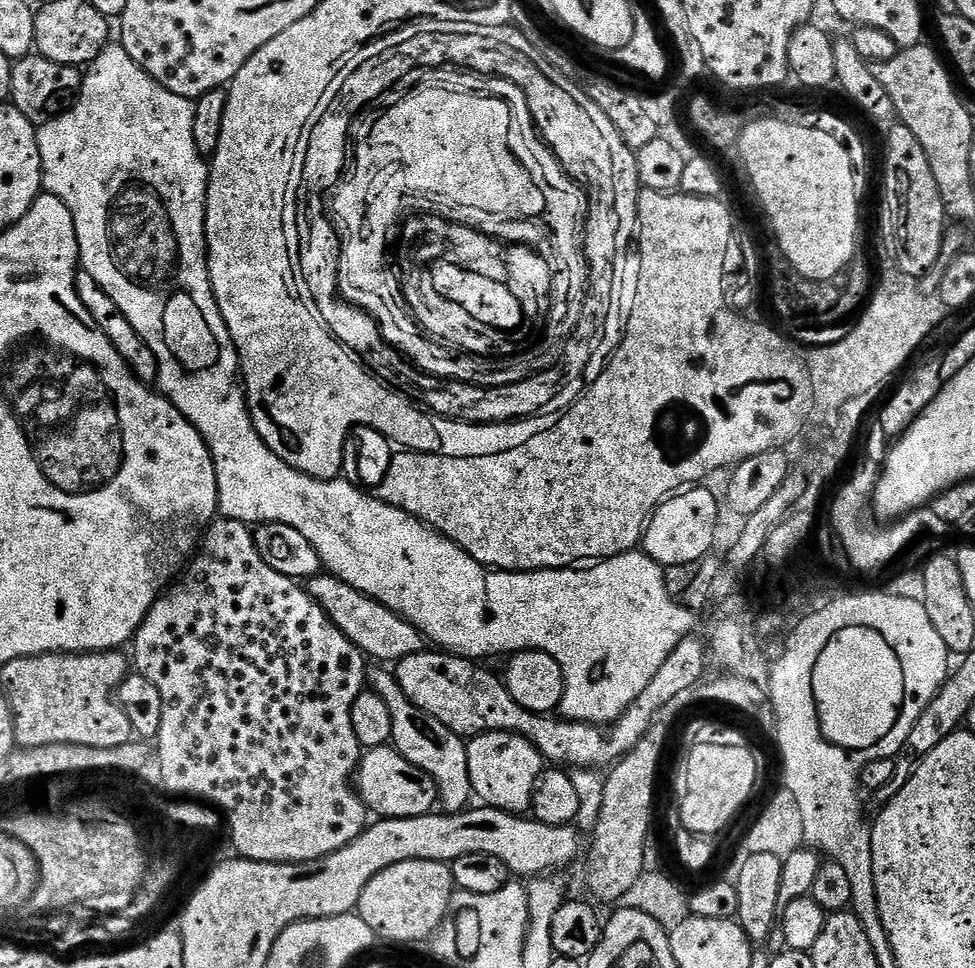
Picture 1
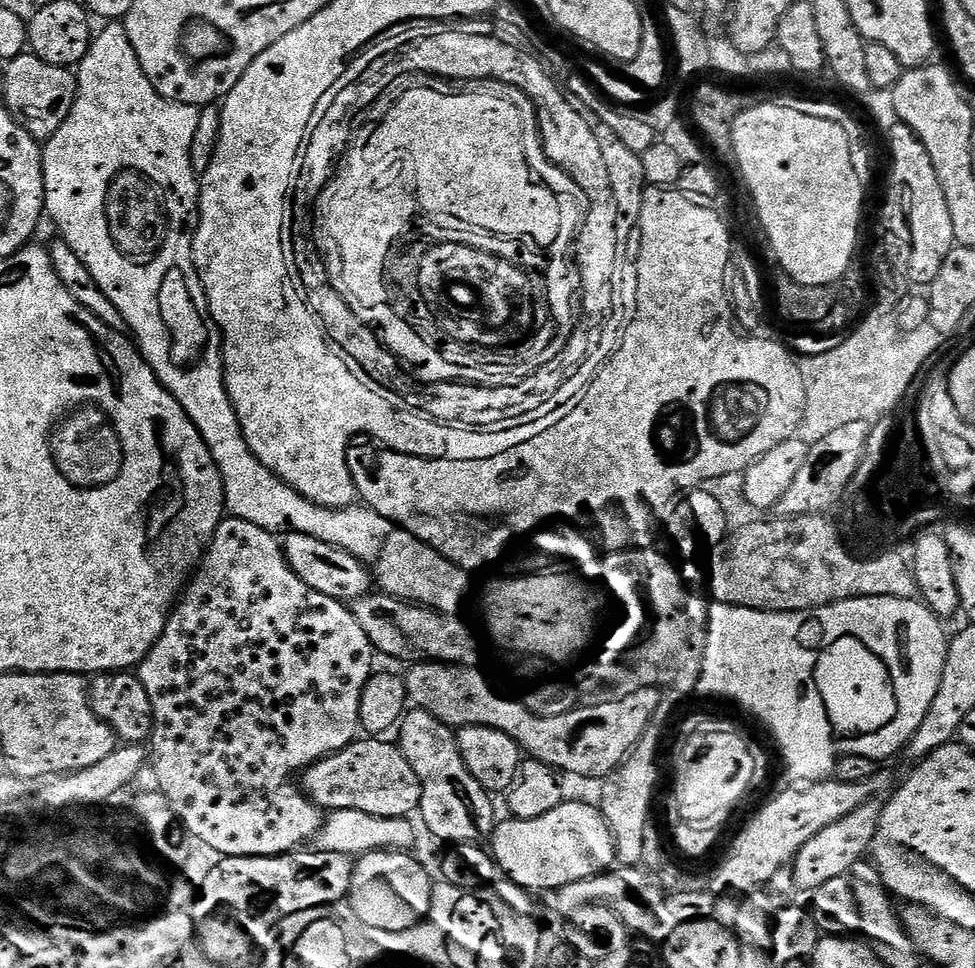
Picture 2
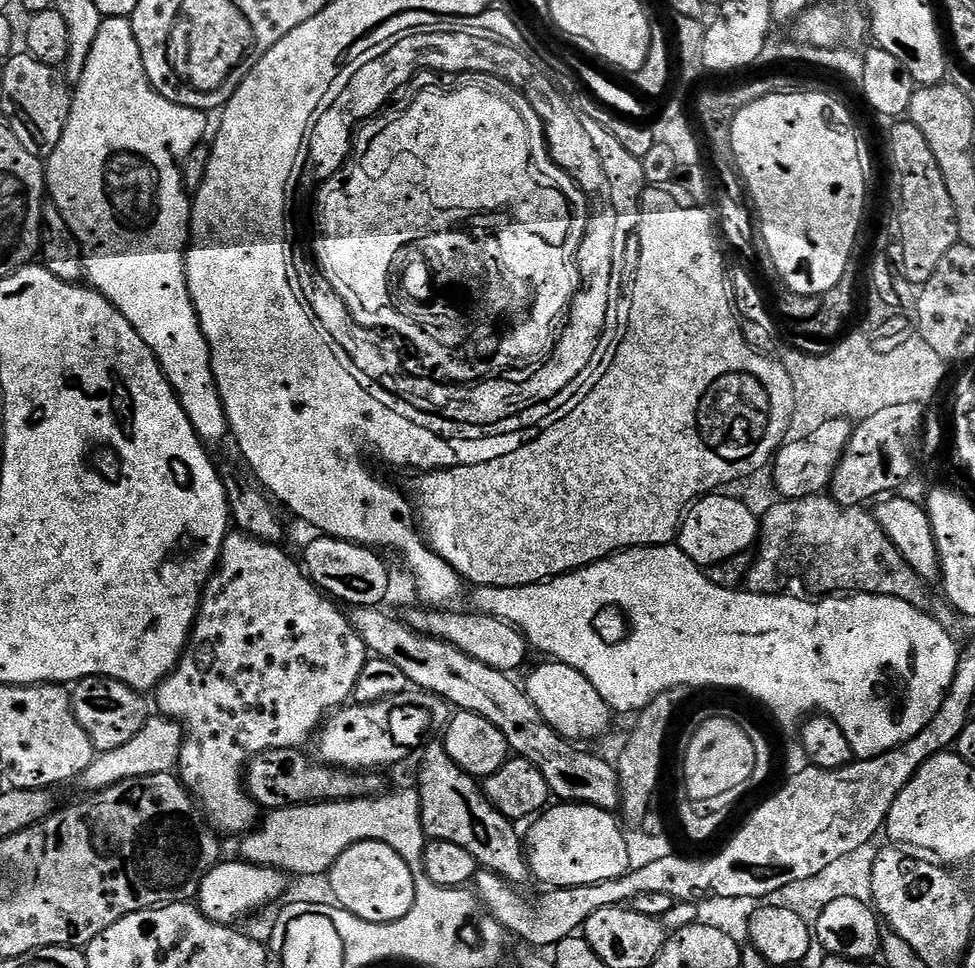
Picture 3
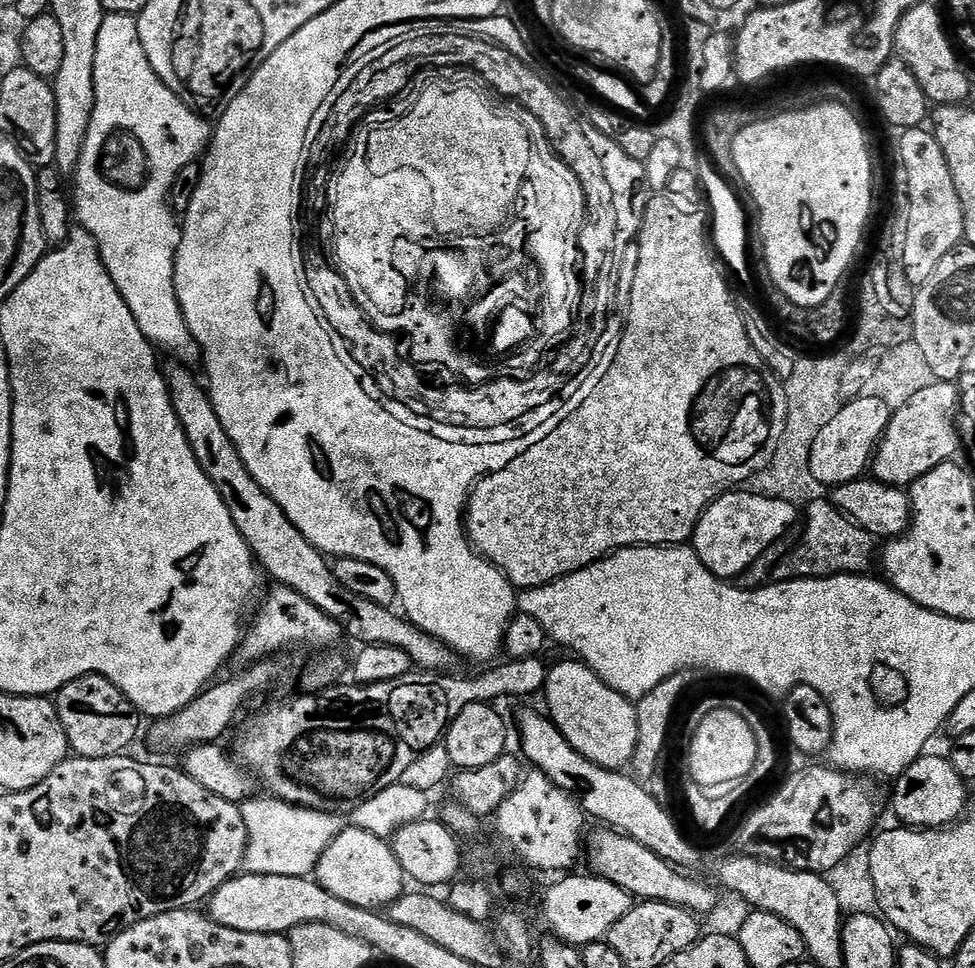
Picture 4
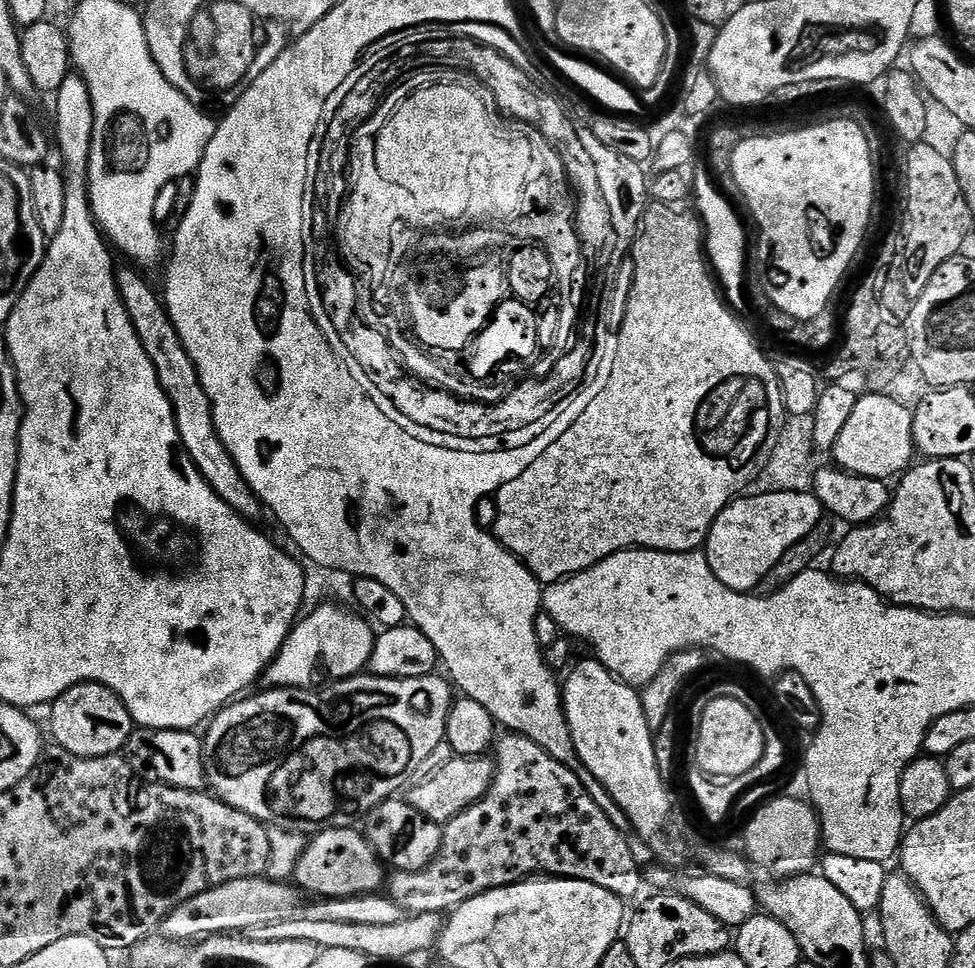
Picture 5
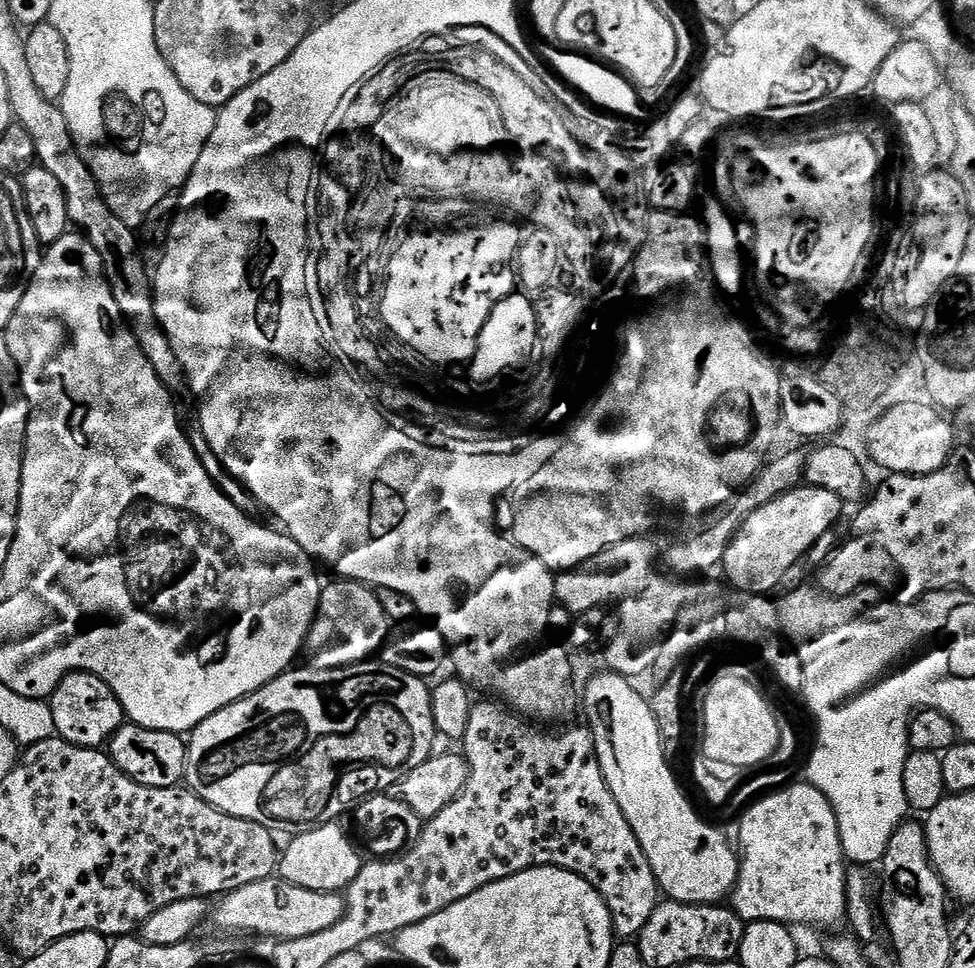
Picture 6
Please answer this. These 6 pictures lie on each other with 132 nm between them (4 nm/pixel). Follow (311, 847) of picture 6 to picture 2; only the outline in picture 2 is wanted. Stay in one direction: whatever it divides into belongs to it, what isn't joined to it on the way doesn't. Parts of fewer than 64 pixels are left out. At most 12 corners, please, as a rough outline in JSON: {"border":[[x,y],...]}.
{"border":[[407,851],[365,852],[346,902],[377,930],[431,908],[433,877]]}

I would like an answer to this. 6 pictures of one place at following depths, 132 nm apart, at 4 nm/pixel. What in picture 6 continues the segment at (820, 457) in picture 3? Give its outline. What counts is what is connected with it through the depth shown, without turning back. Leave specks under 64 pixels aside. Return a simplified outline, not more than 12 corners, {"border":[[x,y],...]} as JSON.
{"border":[[931,403],[894,406],[869,430],[888,474],[937,472],[952,428]]}

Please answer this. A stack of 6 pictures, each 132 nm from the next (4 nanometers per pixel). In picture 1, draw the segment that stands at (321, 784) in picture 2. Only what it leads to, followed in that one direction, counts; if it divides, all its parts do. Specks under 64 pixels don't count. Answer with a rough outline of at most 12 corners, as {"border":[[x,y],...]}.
{"border":[[391,746],[369,748],[354,787],[385,820],[427,816],[434,778]]}

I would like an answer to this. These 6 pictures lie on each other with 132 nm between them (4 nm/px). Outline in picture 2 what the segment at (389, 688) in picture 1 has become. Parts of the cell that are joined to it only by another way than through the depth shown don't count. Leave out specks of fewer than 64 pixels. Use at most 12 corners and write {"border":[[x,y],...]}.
{"border":[[413,707],[400,753],[422,786],[418,816],[449,845],[491,837],[493,797],[456,732]]}

